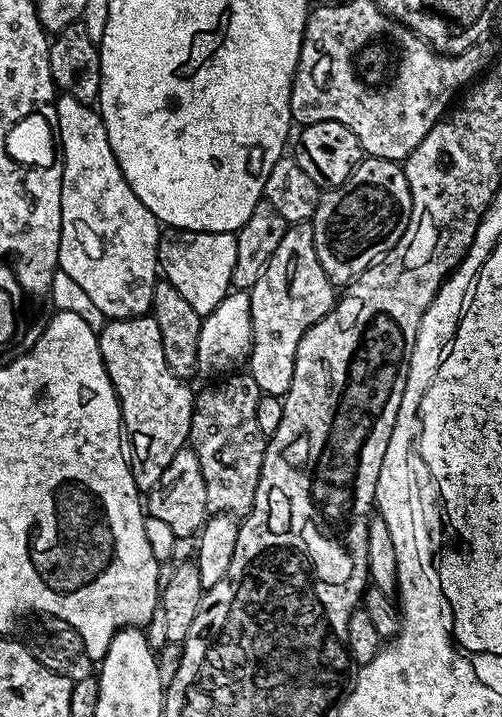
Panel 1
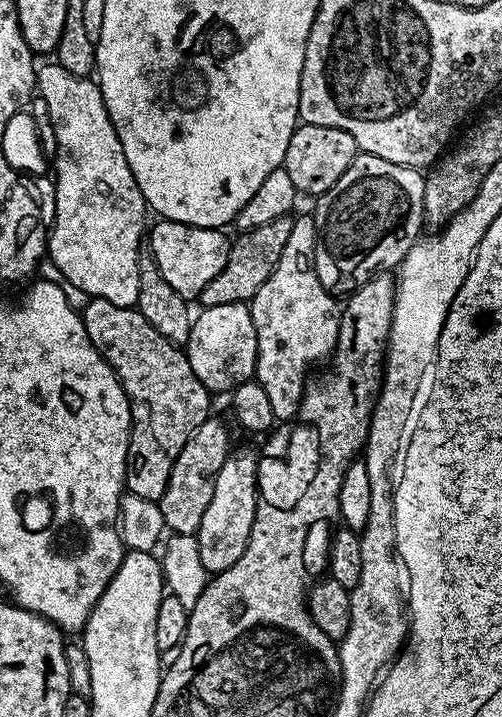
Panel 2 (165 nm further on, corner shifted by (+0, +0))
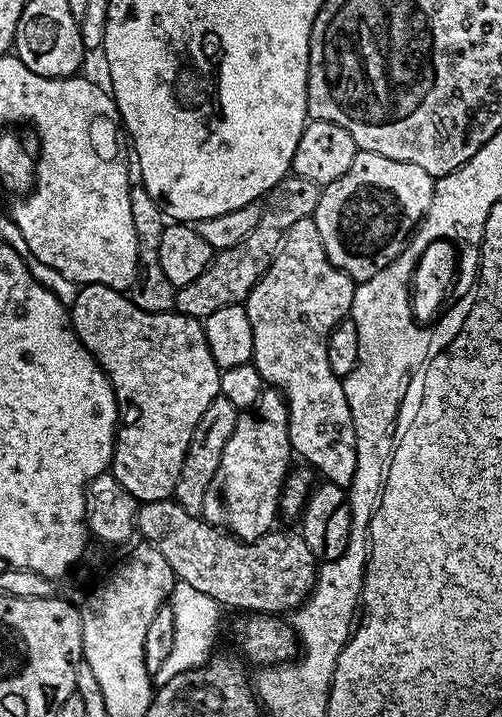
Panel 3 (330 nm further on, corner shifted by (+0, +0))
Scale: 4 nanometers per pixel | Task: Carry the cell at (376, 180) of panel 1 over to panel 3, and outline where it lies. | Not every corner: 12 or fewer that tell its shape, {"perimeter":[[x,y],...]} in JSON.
{"perimeter":[[357,151],[320,190],[326,258],[386,270],[430,210],[422,166]]}

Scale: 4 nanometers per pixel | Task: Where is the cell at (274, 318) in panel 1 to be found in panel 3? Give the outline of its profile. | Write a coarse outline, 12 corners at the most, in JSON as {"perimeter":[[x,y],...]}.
{"perimeter":[[315,219],[286,230],[246,301],[251,363],[288,405],[293,453],[358,470],[328,339],[357,281]]}

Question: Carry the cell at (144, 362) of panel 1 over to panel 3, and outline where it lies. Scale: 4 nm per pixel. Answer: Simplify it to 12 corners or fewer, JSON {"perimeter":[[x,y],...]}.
{"perimeter":[[83,285],[76,336],[108,375],[110,469],[175,493],[220,395],[203,323]]}

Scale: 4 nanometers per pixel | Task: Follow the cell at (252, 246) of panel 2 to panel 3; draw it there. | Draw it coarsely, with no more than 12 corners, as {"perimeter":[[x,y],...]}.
{"perimeter":[[291,174],[258,226],[219,249],[175,311],[202,322],[244,304],[286,230],[315,217],[321,185]]}

